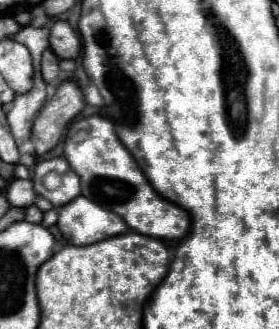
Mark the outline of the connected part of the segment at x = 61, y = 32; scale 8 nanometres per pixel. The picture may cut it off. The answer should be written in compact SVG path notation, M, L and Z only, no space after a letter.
M54 21L50 27L50 47L60 59L74 59L80 53L80 37L66 21Z

